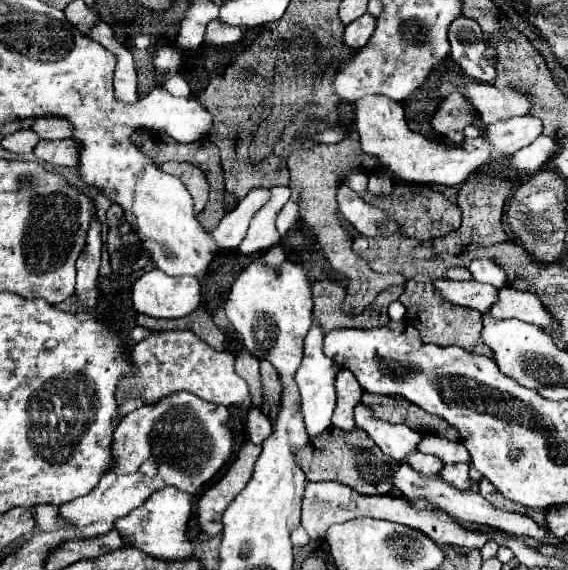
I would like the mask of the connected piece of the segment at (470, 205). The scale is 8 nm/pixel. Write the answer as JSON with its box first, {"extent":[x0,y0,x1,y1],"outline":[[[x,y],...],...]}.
{"extent":[430,171,514,253],"outline":[[[482,171],[474,173],[474,177],[468,177],[458,191],[458,205],[462,205],[462,225],[450,235],[430,241],[436,253],[462,253],[474,247],[486,247],[486,245],[496,245],[506,241],[508,237],[502,229],[502,213],[512,189],[514,183],[510,179],[496,179],[494,175],[486,177]]]}

